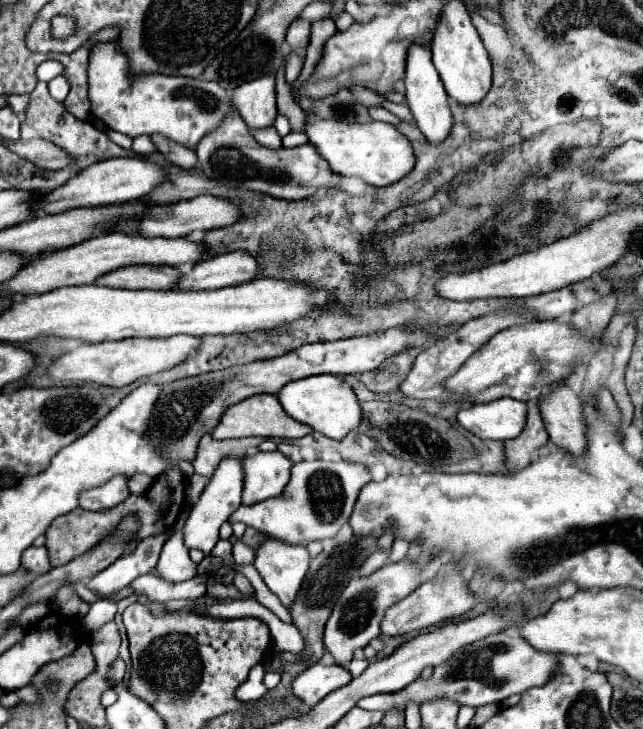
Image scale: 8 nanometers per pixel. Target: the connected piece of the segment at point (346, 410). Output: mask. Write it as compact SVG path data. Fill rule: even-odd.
M314 375L314 377L290 381L288 385L284 385L278 391L278 401L292 419L312 427L314 431L318 431L330 439L342 439L346 433L350 433L354 427L358 427L360 417L362 417L360 403L358 403L352 387L336 375Z

